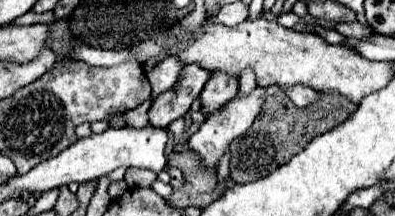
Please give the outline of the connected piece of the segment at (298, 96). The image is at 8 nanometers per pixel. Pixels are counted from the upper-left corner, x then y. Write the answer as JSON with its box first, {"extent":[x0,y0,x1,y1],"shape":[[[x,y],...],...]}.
{"extent":[281,86,317,106],"shape":[[[291,86],[291,88],[281,88],[283,94],[295,104],[295,106],[307,106],[317,98],[317,92],[307,86]]]}

